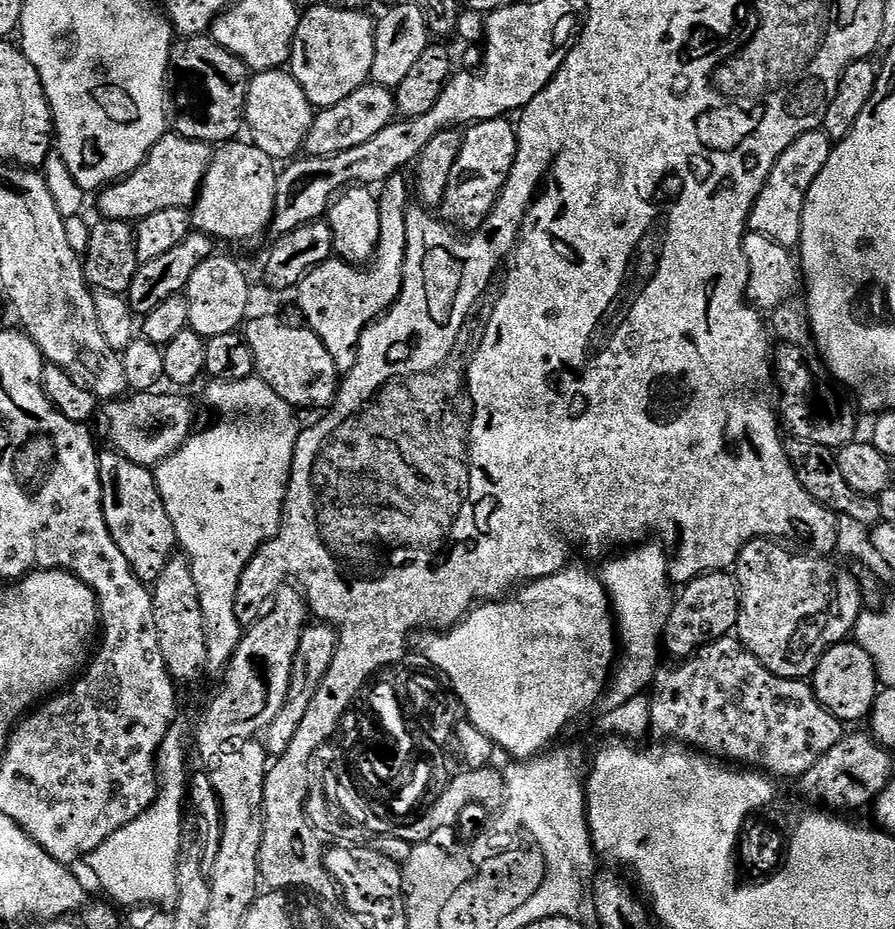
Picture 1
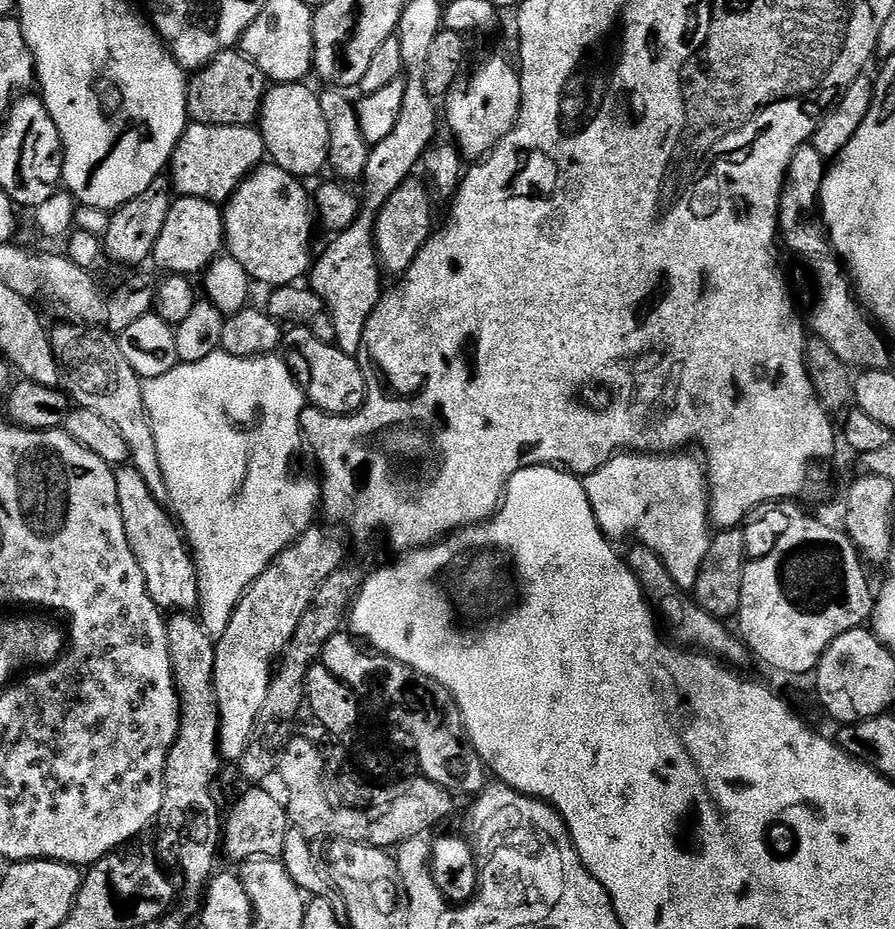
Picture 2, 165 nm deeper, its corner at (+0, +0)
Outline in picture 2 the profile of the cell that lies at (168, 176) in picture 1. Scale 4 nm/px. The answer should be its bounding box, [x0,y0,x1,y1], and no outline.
[170,123,265,205]

